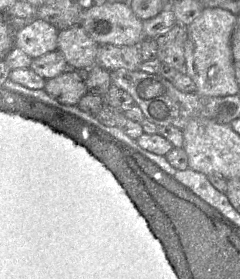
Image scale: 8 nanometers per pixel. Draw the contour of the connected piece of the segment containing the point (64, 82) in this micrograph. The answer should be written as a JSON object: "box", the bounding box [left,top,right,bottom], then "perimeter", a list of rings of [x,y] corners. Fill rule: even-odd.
{"box":[44,68,88,105],"perimeter":[[[72,68],[46,79],[44,89],[60,103],[70,105],[77,105],[80,99],[88,93],[85,80]]]}

